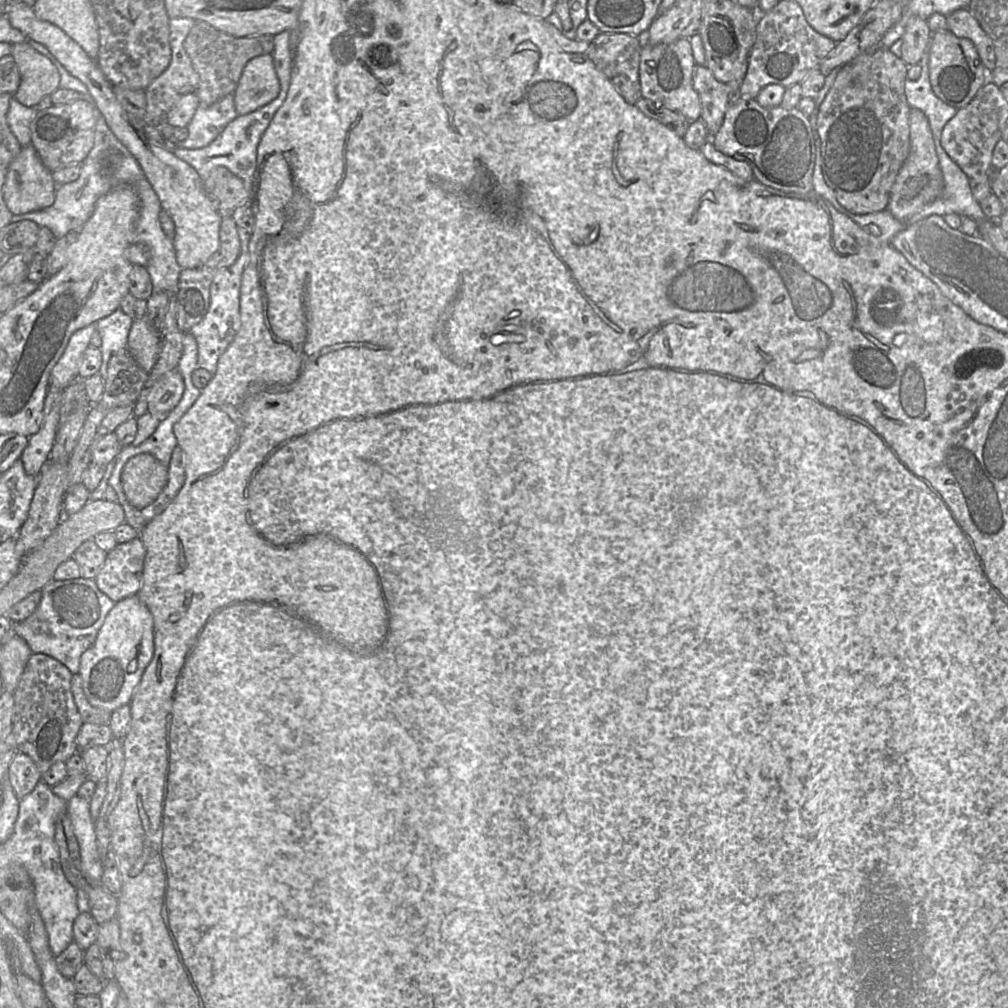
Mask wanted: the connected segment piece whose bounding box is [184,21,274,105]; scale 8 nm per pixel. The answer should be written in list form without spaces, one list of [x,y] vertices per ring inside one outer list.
[[[196,21],[185,39],[184,48],[200,78],[196,90],[198,99],[202,104],[211,105],[235,92],[246,64],[255,57],[272,53],[274,39],[271,35],[234,37],[207,22]]]

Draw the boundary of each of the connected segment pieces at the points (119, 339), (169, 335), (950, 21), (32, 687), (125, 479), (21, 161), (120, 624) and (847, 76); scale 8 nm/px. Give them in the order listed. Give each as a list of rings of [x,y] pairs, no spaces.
[[[121,308],[95,323],[96,332],[102,337],[102,365],[99,374],[105,381],[108,372],[108,364],[111,357],[120,349],[128,348],[128,335],[134,322]]]
[[[172,296],[161,329],[161,347],[157,362],[149,372],[149,379],[142,391],[142,397],[134,405],[135,417],[147,412],[146,394],[152,384],[166,373],[177,369],[183,354],[184,332],[178,326],[178,299]]]
[[[968,8],[955,10],[946,16],[947,29],[960,38],[972,41],[987,69],[991,72],[996,68],[996,56],[991,38],[982,29],[977,19]]]
[[[32,653],[15,689],[12,733],[18,752],[27,754],[42,775],[56,762],[65,763],[78,752],[77,734],[83,724],[71,691],[72,673],[58,660],[43,654]]]
[[[150,453],[130,458],[122,471],[122,486],[128,502],[137,509],[151,504],[168,481],[168,466]]]
[[[29,144],[22,147],[20,153],[10,163],[2,192],[11,213],[20,215],[51,206],[55,200],[57,186],[53,172],[42,163],[34,146]]]
[[[138,595],[114,604],[105,617],[94,643],[81,655],[79,674],[87,700],[93,706],[112,712],[129,704],[154,653],[154,622]]]
[[[879,45],[872,50],[871,64],[867,72],[853,77],[850,64],[840,67],[834,84],[821,103],[817,128],[821,140],[824,180],[839,203],[854,214],[869,214],[886,209],[892,185],[909,155],[911,107],[906,100],[904,87],[908,67],[890,49]]]

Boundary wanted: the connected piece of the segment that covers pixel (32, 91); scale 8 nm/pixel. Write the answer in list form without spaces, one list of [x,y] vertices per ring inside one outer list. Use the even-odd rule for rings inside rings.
[[[28,41],[12,44],[11,56],[21,75],[20,86],[14,94],[21,104],[35,107],[43,97],[52,95],[59,88],[57,67]]]

